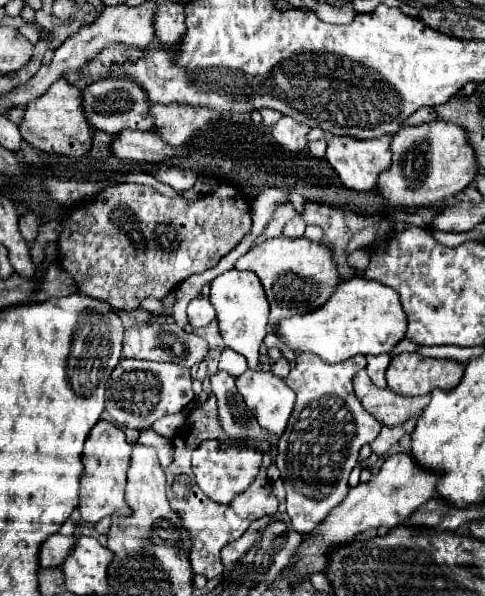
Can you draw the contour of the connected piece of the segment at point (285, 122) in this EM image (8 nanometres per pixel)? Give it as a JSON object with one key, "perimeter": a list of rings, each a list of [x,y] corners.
{"perimeter":[[[283,116],[283,118],[273,126],[273,132],[271,132],[271,134],[273,134],[275,142],[277,142],[281,148],[297,154],[297,152],[301,152],[301,150],[307,148],[307,134],[309,134],[309,130],[311,130],[311,128],[309,128],[307,124],[301,124],[301,122],[297,122],[297,120],[293,120],[291,116]]]}

